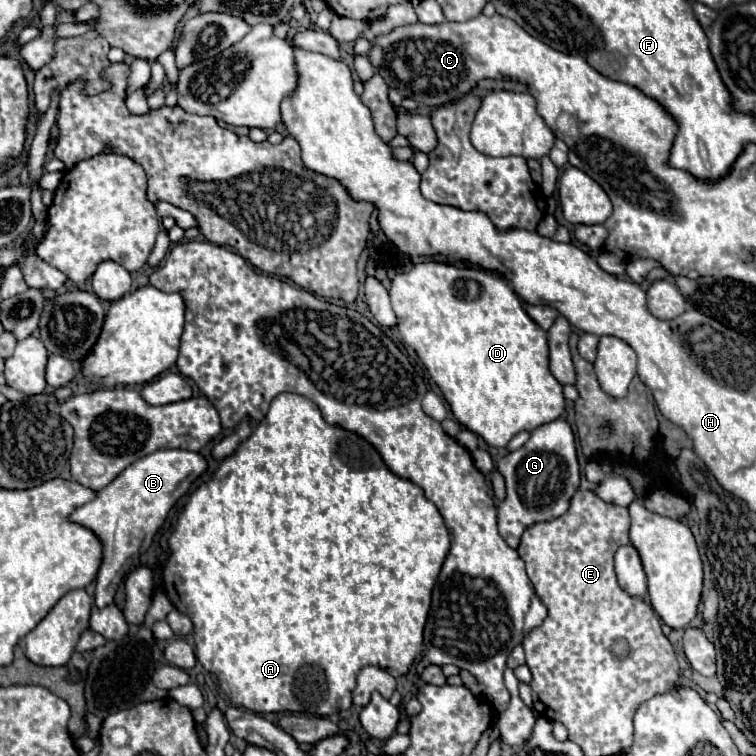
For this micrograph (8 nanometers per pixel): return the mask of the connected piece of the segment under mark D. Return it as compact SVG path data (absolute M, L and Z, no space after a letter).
M420 263L408 273L392 279L392 309L398 317L398 329L404 345L410 345L426 371L450 403L454 419L468 431L480 435L490 447L506 447L520 431L534 431L544 423L562 417L566 399L562 385L548 369L548 339L524 311L520 297L494 273L460 269L444 263Z

